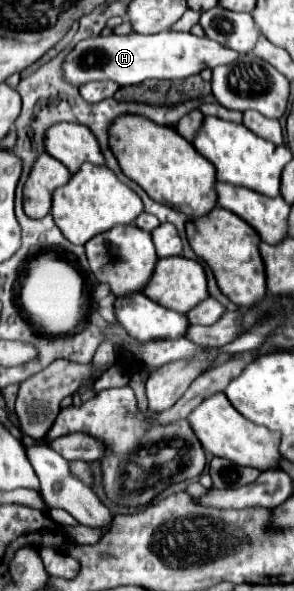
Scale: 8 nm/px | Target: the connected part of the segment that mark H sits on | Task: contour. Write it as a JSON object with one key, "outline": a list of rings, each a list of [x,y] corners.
{"outline":[[[165,30],[159,34],[143,36],[143,34],[129,34],[129,36],[97,36],[89,40],[81,40],[65,58],[63,70],[65,80],[81,86],[91,80],[113,80],[119,86],[139,84],[149,78],[157,80],[183,80],[193,74],[199,74],[205,68],[215,68],[221,64],[229,64],[239,54],[209,40],[197,38],[191,32],[175,32]]]}

